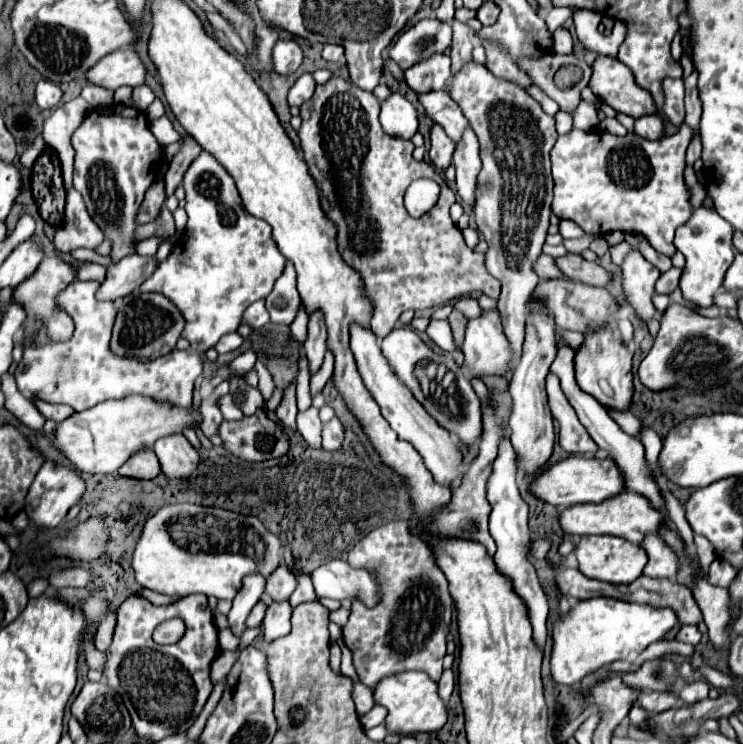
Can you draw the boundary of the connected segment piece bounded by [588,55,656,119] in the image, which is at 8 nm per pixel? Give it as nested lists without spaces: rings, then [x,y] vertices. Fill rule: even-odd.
[[[596,57],[592,63],[592,79],[588,87],[600,101],[608,103],[618,113],[626,113],[634,119],[656,113],[648,91],[638,87],[632,71],[614,57]]]

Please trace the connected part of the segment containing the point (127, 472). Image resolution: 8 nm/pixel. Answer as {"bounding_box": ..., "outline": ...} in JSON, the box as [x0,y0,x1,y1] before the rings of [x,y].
{"bounding_box":[118,447,160,479],"outline":[[[144,447],[144,449],[138,449],[118,469],[118,473],[124,477],[134,477],[134,479],[154,479],[160,473],[160,463],[158,463],[158,457],[154,455],[154,451]]]}

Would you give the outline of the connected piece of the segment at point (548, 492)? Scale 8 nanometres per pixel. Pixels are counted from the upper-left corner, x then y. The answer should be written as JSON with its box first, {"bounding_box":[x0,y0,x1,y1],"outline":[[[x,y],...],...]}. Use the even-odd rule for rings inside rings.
{"bounding_box":[530,455,624,507],"outline":[[[570,455],[554,463],[552,467],[538,473],[530,483],[532,495],[554,507],[570,507],[578,503],[600,503],[602,499],[610,499],[622,493],[622,489],[624,489],[624,479],[616,463],[612,463],[612,459],[596,459],[596,457],[588,459],[578,455]]]}

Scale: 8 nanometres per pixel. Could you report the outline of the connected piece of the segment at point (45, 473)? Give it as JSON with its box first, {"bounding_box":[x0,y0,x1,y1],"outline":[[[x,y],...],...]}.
{"bounding_box":[26,463,84,527],"outline":[[[44,463],[38,471],[28,495],[26,495],[26,515],[32,525],[36,527],[56,527],[68,513],[72,505],[76,505],[84,493],[84,479],[70,467],[64,467],[60,463]]]}

